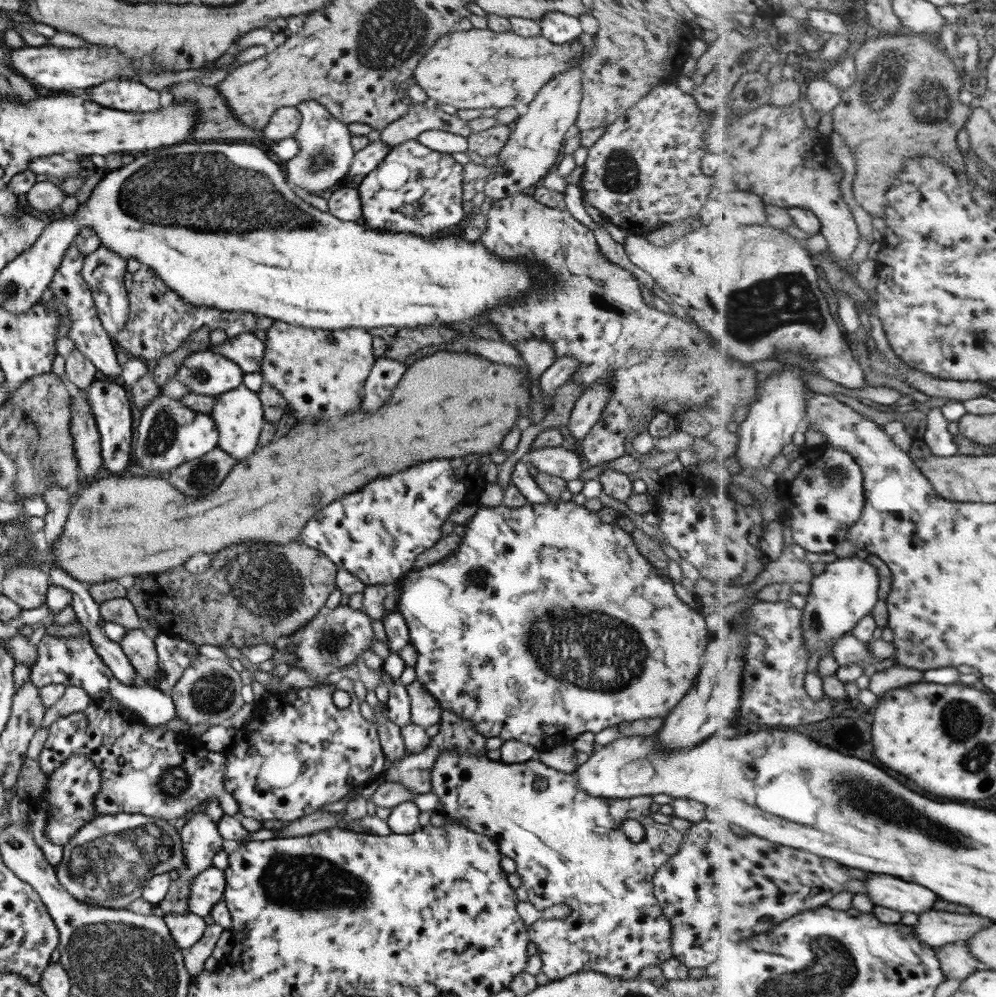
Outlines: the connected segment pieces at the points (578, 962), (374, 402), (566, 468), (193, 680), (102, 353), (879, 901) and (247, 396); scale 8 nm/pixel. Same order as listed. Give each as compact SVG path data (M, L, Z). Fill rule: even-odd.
M446 749L441 753L433 764L433 769L430 775L431 780L431 792L436 794L439 798L440 810L443 814L457 818L465 827L472 832L489 836L500 849L503 856L512 858L516 863L515 873L522 879L522 884L526 889L526 900L533 904L536 910L544 910L548 906L554 906L554 904L567 904L570 907L570 916L563 918L562 920L556 920L550 918L540 920L531 923L527 927L527 932L530 942L534 943L538 948L538 953L541 955L542 960L542 973L550 979L550 981L558 981L559 979L566 978L572 974L578 974L586 971L595 971L600 974L606 974L610 977L618 979L636 979L640 975L642 969L660 965L668 959L672 959L672 925L670 921L664 916L662 908L658 906L652 890L654 885L652 879L654 873L664 866L670 857L674 856L679 851L681 844L683 843L683 834L674 829L669 824L664 824L655 815L650 812L650 804L652 804L652 795L650 796L637 796L629 799L607 799L598 798L586 794L575 782L573 773L565 773L546 766L542 761L532 758L529 761L523 763L505 763L501 760L492 760L484 753L481 755L471 755L467 752L457 753L452 749ZM624 820L638 820L644 827L644 838L640 842L632 842L622 829L622 822Z
M376 358L363 388L361 410L376 412L390 400L394 387L399 383L407 367L406 364L391 358Z
M544 446L529 451L523 459L529 466L534 465L538 473L552 474L563 480L582 480L582 462L575 452L566 446Z
M204 658L202 662L196 661L188 665L183 672L183 676L168 690L168 694L172 697L178 719L188 724L202 724L202 722L206 722L206 724L210 724L210 727L218 725L227 726L232 716L245 704L240 693L243 685L239 672L230 665L229 660L222 661L220 659Z
M71 243L70 249L64 254L62 262L57 268L52 282L49 284L49 288L52 289L54 295L53 300L58 299L60 302L64 302L66 308L68 308L68 318L72 320L69 337L74 342L75 348L82 352L99 372L104 374L106 379L115 380L115 378L121 376L123 367L120 366L115 355L117 345L101 325L92 293L84 277L81 275L83 262L84 255L78 251L78 247L74 243Z
M870 874L870 878L866 878L865 881L868 882L867 893L874 898L875 905L901 913L914 912L921 916L934 910L934 904L940 900L940 896L934 890L888 874Z
M242 384L235 389L219 394L215 398L210 415L219 434L217 447L220 450L224 450L226 454L232 455L232 458L239 461L248 459L255 453L258 449L258 437L262 427L267 423L264 419L262 403L256 393Z

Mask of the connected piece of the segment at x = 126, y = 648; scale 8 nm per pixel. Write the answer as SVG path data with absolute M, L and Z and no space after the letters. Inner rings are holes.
M130 629L119 645L145 682L153 684L157 678L163 677L153 634L142 629Z

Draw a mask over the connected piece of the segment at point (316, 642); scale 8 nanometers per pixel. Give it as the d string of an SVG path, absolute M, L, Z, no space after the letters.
M341 603L334 609L324 607L298 630L302 635L293 651L299 658L295 666L311 674L314 680L326 680L326 684L341 676L342 666L359 665L362 654L371 650L375 638L370 615L363 608L354 610Z

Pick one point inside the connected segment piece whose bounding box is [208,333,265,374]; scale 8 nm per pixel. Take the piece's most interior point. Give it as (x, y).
(246, 350)

